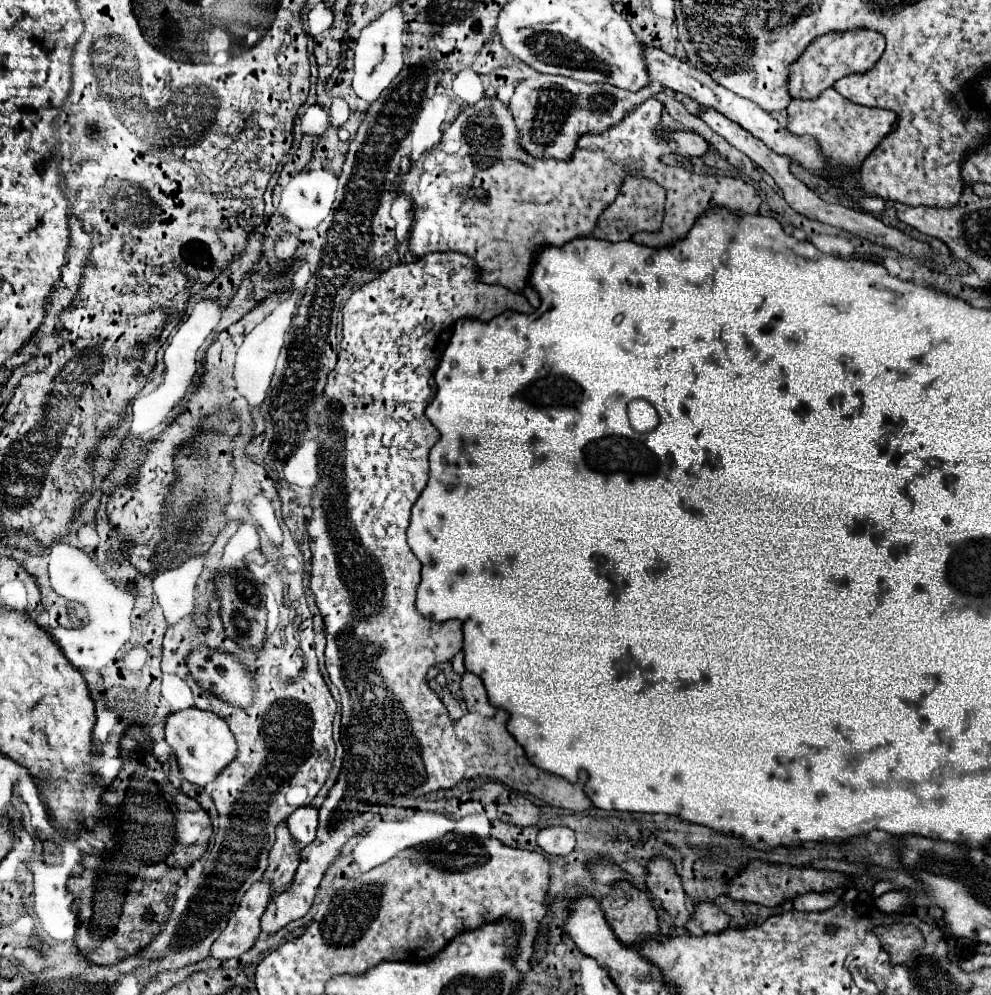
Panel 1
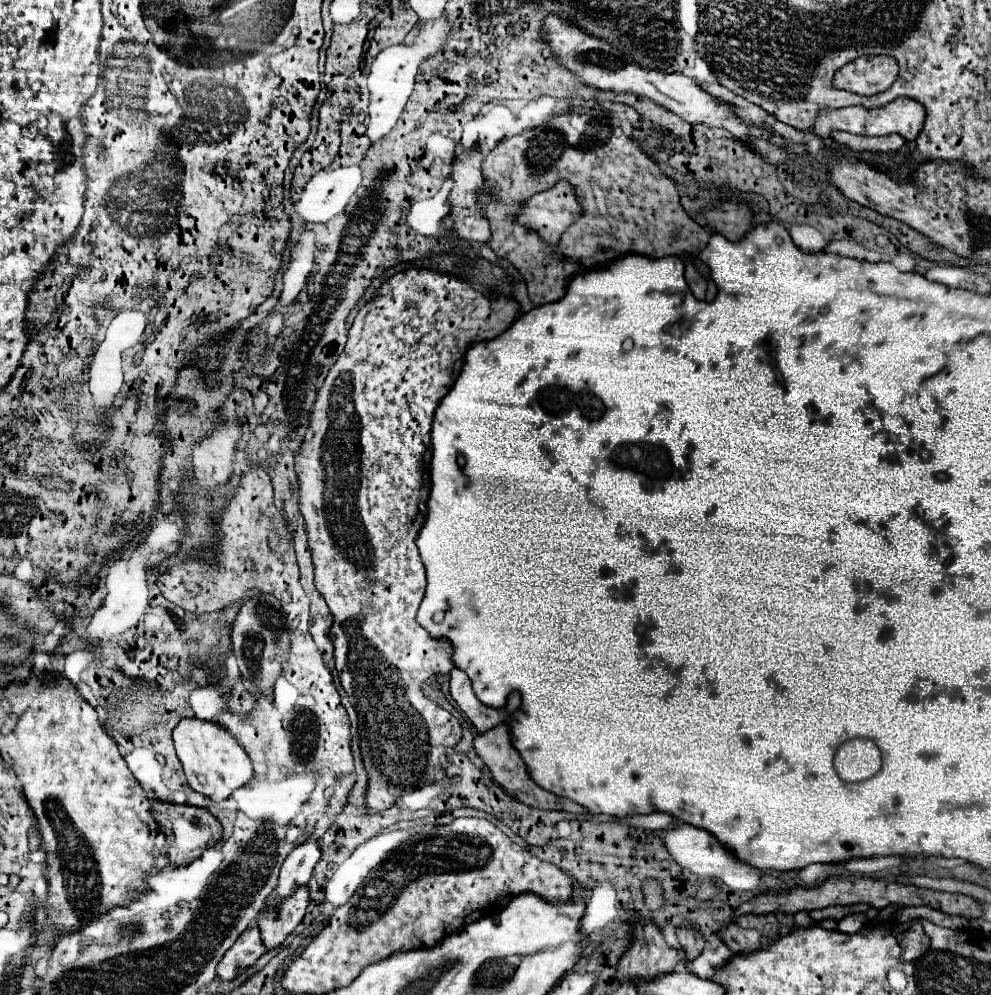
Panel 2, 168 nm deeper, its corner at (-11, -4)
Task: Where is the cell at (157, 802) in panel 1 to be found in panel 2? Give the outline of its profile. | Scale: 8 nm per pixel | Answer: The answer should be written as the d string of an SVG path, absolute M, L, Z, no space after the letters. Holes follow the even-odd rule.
M153 801L153 815L165 831L165 839L169 843L169 861L175 865L187 865L195 861L211 843L221 839L221 823L205 809L189 807L189 805L169 805L161 801Z

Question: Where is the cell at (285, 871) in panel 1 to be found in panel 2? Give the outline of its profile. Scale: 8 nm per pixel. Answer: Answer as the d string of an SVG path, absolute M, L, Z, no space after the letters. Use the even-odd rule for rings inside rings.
M303 885L277 911L259 913L257 923L259 923L265 951L277 949L285 943L287 935L291 935L295 931L295 927L303 921L307 905L309 905L309 891Z

